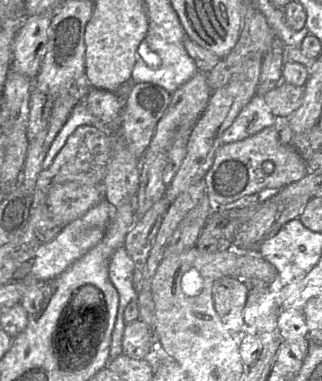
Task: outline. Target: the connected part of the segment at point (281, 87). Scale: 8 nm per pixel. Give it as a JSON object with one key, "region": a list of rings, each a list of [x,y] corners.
{"region":[[[284,80],[265,95],[270,112],[277,118],[287,118],[302,105],[305,87],[294,86]]]}

